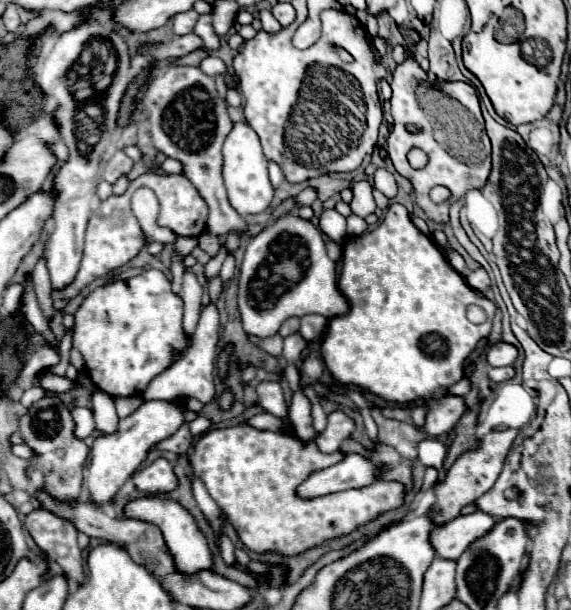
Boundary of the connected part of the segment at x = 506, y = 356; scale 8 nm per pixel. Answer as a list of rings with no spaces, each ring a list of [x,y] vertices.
[[[498,342],[496,346],[492,346],[486,354],[486,362],[488,366],[496,368],[496,366],[512,366],[514,360],[518,356],[518,348],[506,344],[506,342]]]

